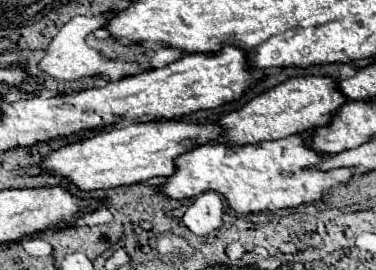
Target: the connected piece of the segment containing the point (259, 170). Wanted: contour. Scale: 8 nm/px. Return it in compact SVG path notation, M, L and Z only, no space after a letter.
M290 135L276 141L262 141L254 145L216 145L206 143L186 151L182 157L174 159L176 171L166 177L158 189L170 199L192 199L204 191L216 191L226 197L228 205L236 213L258 213L298 207L308 201L320 199L320 195L336 183L346 183L356 171L354 169L332 169L318 171L312 169L324 155L306 149L298 135Z

